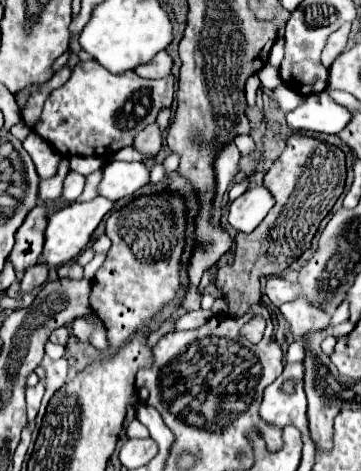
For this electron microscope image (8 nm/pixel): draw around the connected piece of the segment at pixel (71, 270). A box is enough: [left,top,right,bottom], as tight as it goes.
[58,261,84,279]

